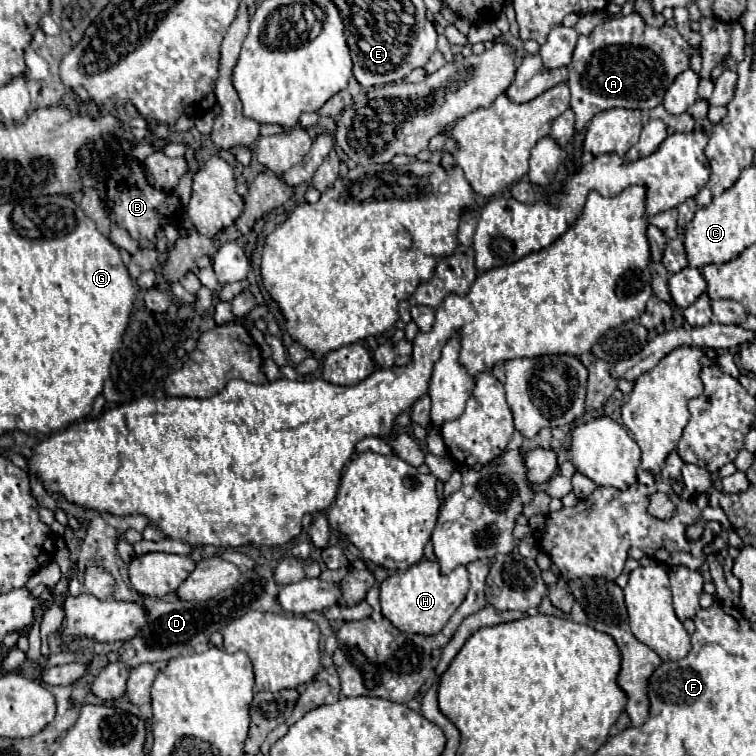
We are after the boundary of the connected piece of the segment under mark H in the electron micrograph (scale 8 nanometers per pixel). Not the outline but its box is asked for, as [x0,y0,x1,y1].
[379,560,469,636]

